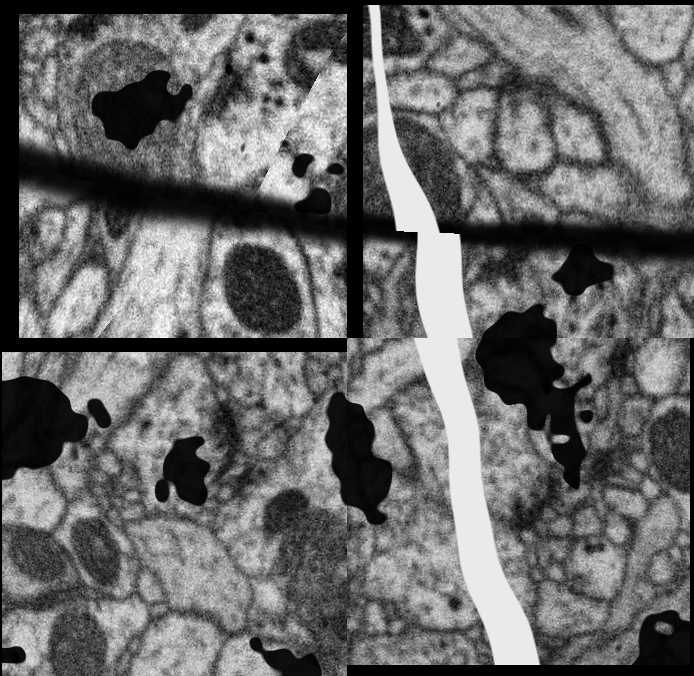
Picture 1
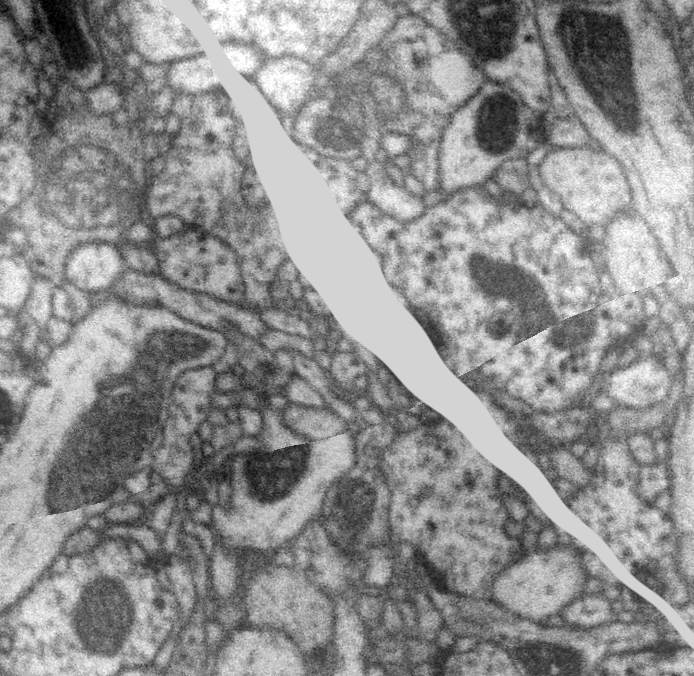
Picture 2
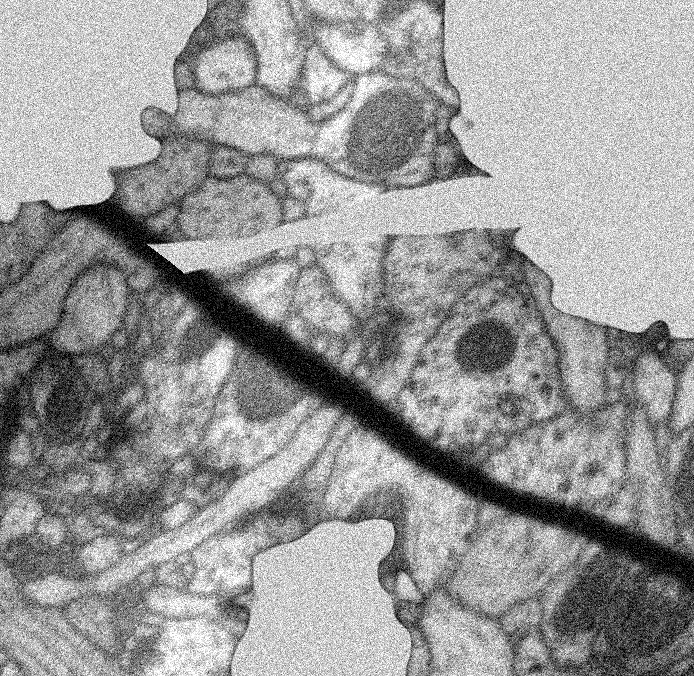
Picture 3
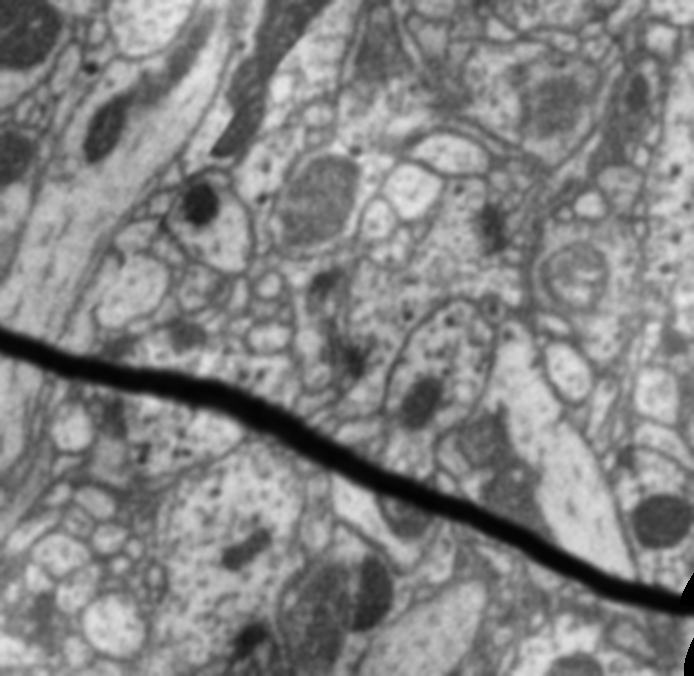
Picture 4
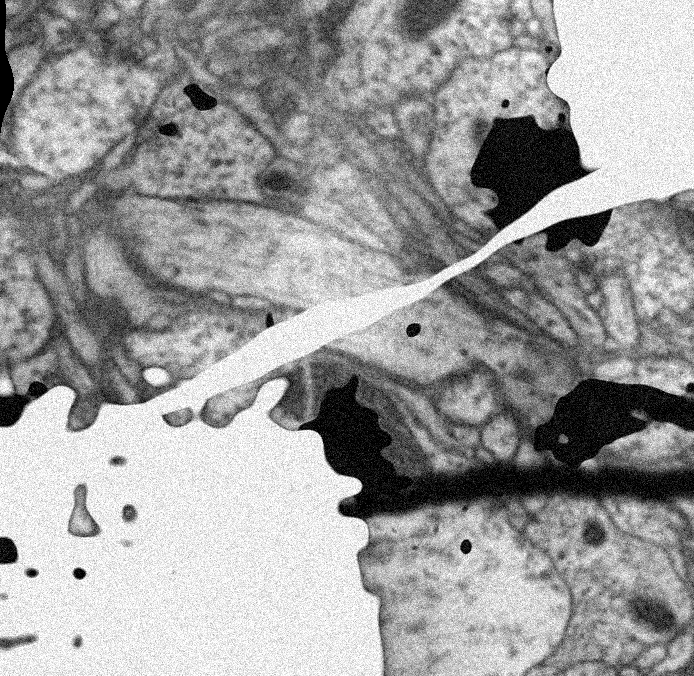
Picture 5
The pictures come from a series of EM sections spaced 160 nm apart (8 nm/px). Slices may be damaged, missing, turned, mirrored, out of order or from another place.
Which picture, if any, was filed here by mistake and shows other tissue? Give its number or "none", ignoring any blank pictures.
5

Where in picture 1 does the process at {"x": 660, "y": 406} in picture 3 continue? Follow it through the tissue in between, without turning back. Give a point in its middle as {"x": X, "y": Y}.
{"x": 86, "y": 291}

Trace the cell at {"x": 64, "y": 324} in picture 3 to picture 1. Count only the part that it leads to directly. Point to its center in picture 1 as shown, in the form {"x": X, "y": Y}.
{"x": 657, "y": 366}

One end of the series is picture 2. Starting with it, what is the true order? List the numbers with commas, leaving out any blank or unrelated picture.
2, 4, 1, 3

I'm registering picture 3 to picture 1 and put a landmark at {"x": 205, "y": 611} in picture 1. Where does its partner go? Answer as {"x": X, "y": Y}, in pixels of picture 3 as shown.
{"x": 469, "y": 621}

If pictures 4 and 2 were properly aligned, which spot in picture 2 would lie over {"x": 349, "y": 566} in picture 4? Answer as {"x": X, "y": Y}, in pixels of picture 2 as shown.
{"x": 338, "y": 511}

